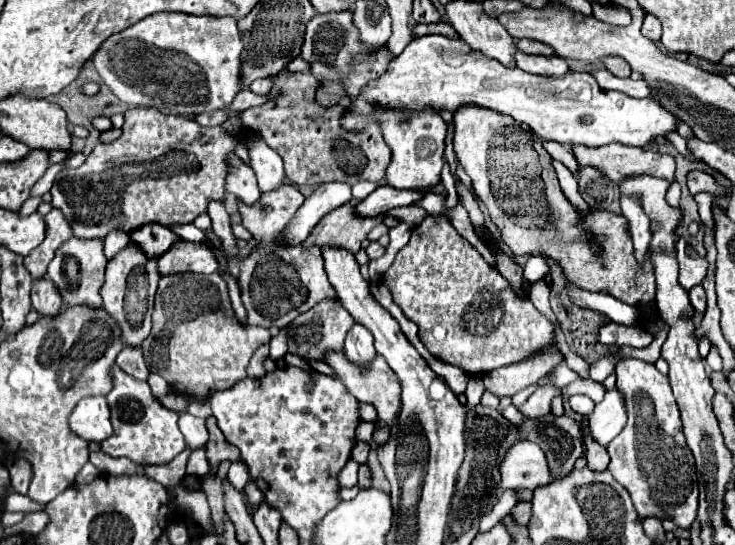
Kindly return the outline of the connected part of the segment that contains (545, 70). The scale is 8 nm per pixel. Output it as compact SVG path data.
M517 51L517 67L523 71L529 71L533 75L545 75L545 77L563 77L569 67L565 59L553 55L553 57L533 57Z

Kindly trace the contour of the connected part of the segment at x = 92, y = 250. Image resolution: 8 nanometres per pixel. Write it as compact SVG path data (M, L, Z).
M71 237L69 243L61 245L55 259L49 263L47 277L55 283L65 307L85 305L89 309L99 309L103 305L99 289L101 289L101 283L103 283L105 265L107 265L107 259L103 255L103 241L99 241L99 239L81 241L77 237Z

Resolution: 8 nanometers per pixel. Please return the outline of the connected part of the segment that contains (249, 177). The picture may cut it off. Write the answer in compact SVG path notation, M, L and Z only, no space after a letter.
M233 155L233 159L229 159L229 163L233 163L233 171L229 171L227 191L233 193L245 205L249 205L249 207L255 205L261 197L261 191L257 191L257 179L255 179L253 169L249 165L245 165L237 155Z

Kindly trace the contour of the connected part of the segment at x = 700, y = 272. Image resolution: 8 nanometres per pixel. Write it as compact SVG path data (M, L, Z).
M679 251L679 283L683 285L685 291L689 291L691 287L699 285L703 281L703 277L707 275L707 259L705 257L689 257L683 251Z

